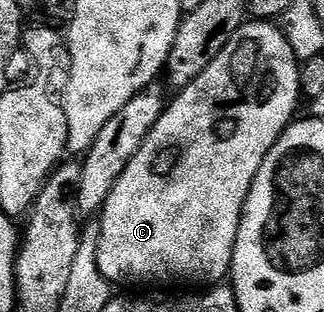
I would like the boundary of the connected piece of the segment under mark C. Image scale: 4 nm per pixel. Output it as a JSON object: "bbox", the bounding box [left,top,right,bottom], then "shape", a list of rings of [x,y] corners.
{"bbox":[98,21,302,289],"shape":[[[248,21],[245,22],[244,26],[238,28],[234,37],[230,37],[226,49],[222,49],[222,53],[218,53],[218,57],[214,57],[214,61],[210,61],[206,73],[202,73],[202,77],[198,77],[198,81],[194,81],[190,86],[183,88],[177,95],[180,96],[173,103],[171,100],[165,106],[162,117],[158,117],[154,129],[150,129],[146,141],[138,149],[138,153],[134,153],[134,157],[130,161],[130,165],[126,165],[122,177],[118,177],[110,197],[106,197],[104,210],[99,212],[100,252],[98,253],[98,269],[104,274],[104,278],[108,280],[109,284],[189,283],[192,286],[189,288],[204,289],[209,285],[223,284],[229,278],[240,219],[244,215],[244,206],[248,200],[250,189],[254,185],[254,177],[258,177],[258,169],[262,169],[262,161],[266,161],[270,149],[274,149],[280,134],[298,115],[296,102],[301,102],[302,99],[300,63],[294,49],[290,49],[290,41],[286,41],[283,30],[275,22]]]}

